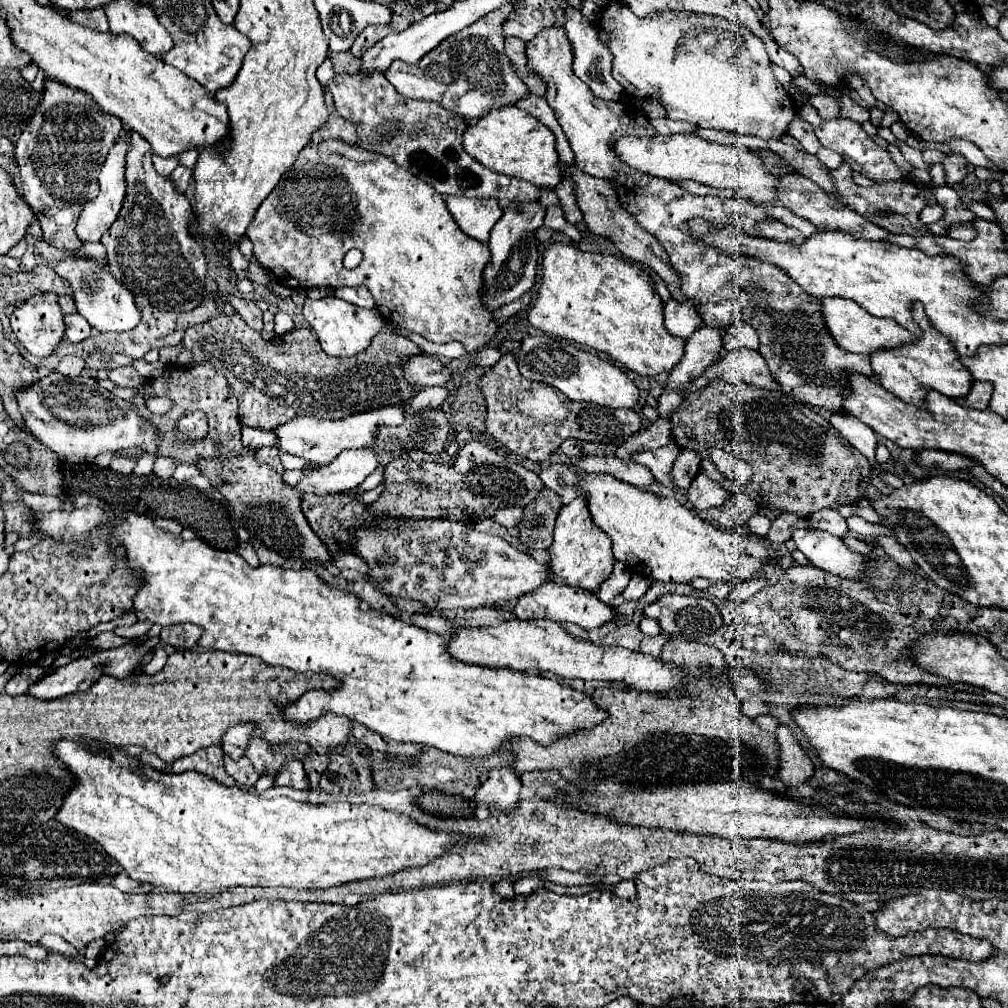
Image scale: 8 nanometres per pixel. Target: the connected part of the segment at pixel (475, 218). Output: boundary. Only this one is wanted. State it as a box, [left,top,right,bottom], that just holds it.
[447,195,503,243]

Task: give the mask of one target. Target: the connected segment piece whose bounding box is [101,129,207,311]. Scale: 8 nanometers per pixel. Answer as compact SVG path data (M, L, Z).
M127 129L129 153L125 155L127 195L117 221L101 237L107 249L109 271L121 277L133 295L143 295L155 309L191 311L203 303L207 259L199 239L189 235L193 207L169 175L159 175L151 161L149 143Z

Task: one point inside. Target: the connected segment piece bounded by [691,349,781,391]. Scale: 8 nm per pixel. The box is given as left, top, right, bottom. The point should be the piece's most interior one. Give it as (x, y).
(740, 365)

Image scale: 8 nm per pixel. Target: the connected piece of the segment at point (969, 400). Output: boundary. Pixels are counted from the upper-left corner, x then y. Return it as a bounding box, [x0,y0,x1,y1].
[957,381,993,409]

